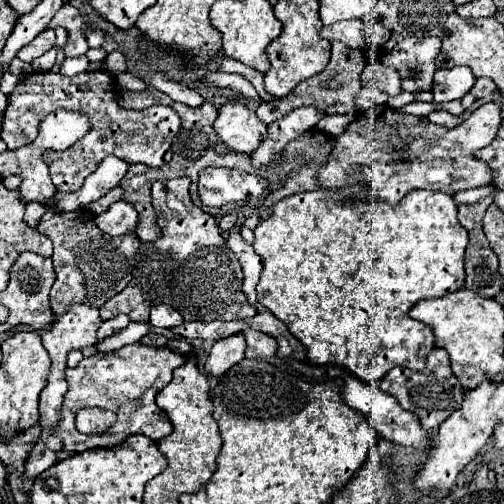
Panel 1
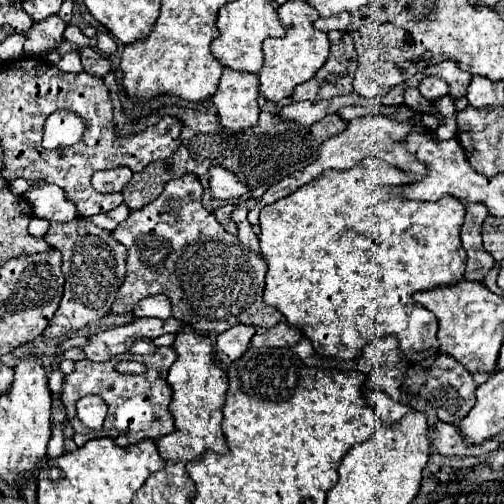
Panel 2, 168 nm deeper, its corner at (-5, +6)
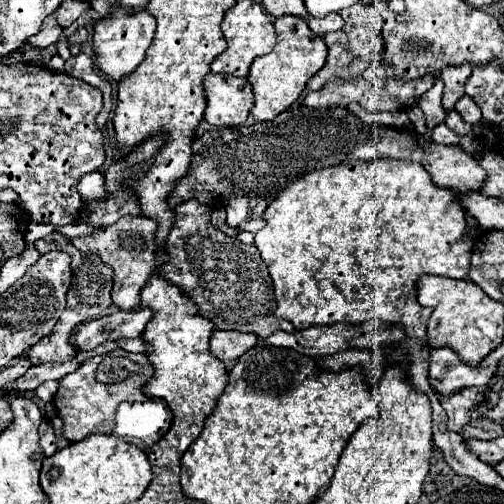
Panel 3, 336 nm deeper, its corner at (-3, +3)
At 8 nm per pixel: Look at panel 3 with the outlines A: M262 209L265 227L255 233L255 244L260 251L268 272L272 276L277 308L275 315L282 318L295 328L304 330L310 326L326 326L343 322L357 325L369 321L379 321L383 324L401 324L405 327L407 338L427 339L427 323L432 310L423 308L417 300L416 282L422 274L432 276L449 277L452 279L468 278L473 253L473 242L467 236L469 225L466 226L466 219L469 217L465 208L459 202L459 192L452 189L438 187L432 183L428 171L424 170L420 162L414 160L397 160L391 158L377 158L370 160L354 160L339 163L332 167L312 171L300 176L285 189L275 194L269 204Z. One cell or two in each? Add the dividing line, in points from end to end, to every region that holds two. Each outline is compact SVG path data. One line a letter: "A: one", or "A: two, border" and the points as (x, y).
A: one

